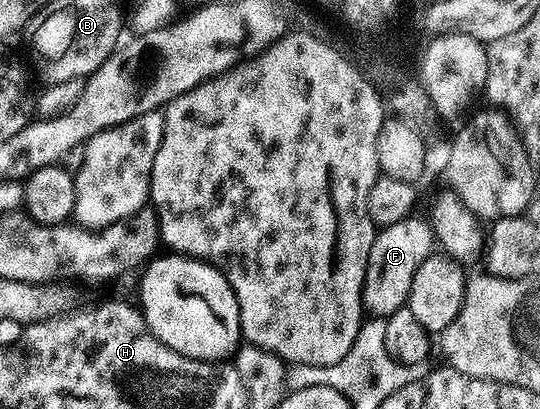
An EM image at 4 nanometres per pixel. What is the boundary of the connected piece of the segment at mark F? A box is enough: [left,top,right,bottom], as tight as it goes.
[362,218,435,318]

